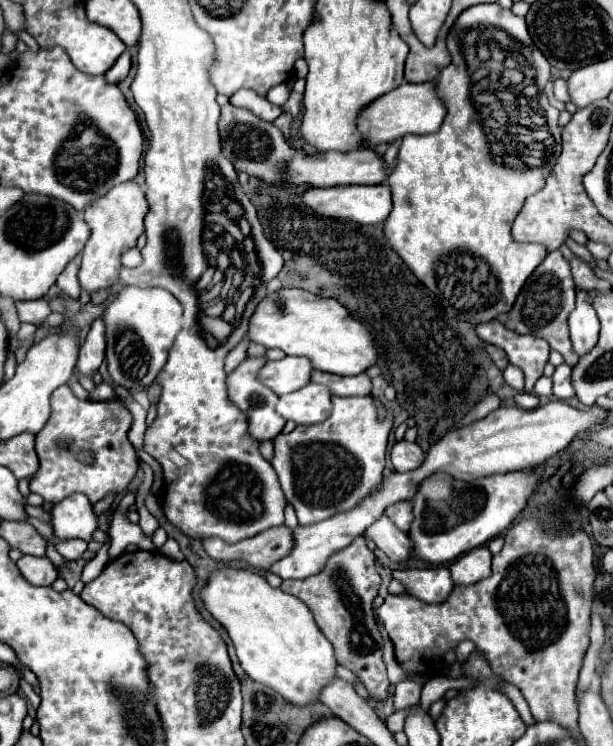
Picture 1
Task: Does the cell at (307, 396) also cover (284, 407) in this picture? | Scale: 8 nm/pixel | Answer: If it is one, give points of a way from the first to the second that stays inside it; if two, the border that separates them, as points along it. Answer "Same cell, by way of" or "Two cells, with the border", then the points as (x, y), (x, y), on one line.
Same cell, by way of (296, 407)

